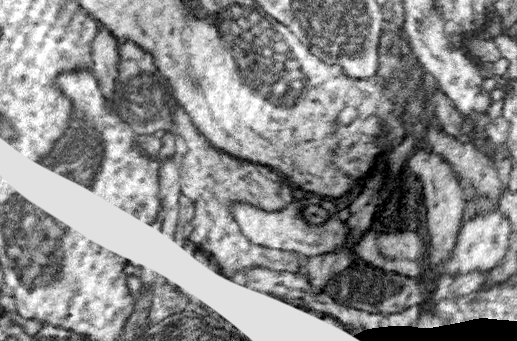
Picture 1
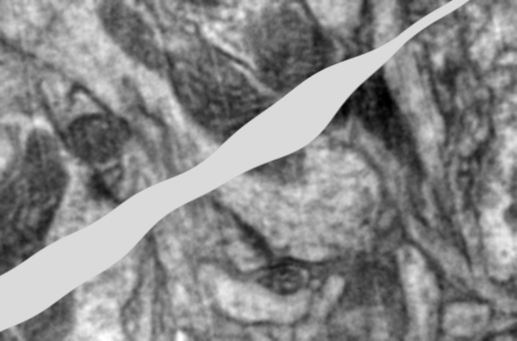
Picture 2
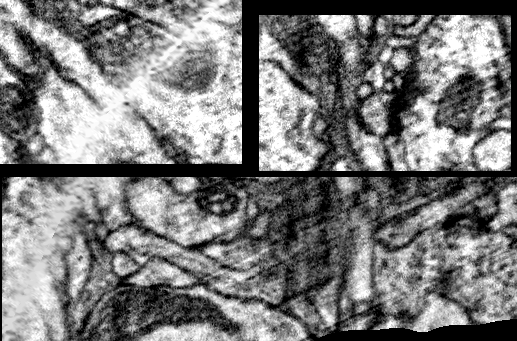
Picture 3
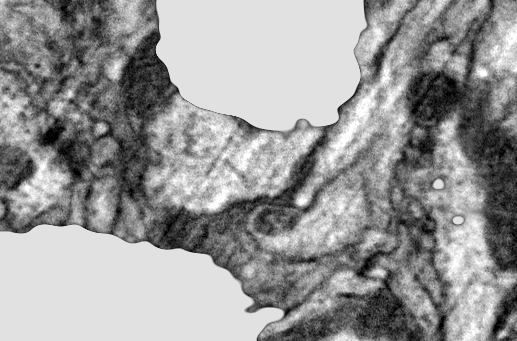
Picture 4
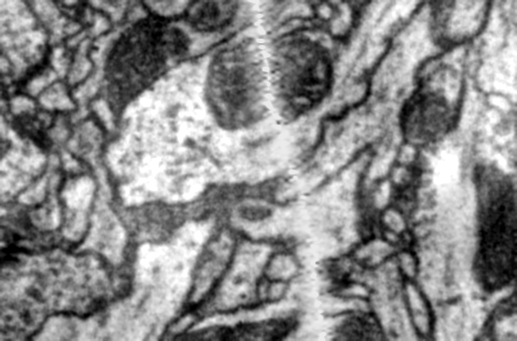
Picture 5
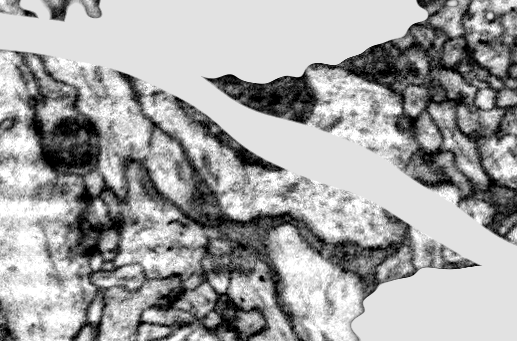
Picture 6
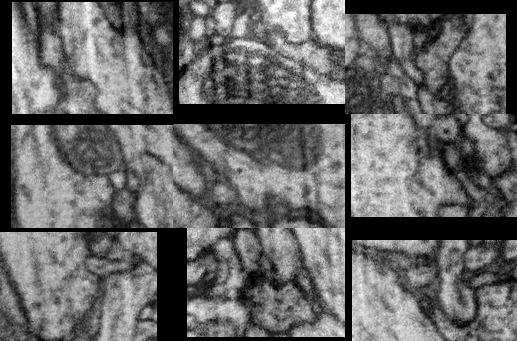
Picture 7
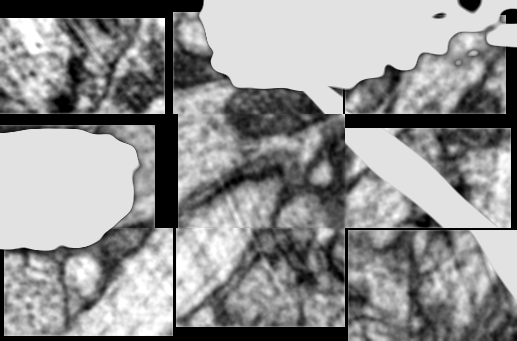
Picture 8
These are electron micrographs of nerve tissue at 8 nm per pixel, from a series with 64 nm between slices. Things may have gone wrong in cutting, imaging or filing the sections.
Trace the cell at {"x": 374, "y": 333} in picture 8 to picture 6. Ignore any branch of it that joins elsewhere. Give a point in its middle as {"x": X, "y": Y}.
{"x": 148, "y": 332}

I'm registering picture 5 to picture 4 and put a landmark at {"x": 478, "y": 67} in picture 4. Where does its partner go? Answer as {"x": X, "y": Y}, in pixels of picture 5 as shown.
{"x": 468, "y": 87}

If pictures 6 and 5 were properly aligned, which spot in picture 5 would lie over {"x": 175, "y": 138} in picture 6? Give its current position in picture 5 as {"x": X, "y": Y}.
{"x": 331, "y": 124}

